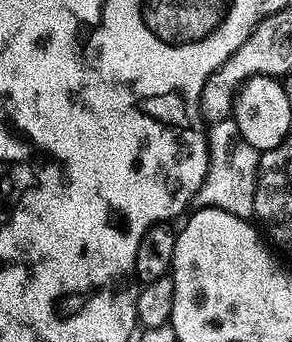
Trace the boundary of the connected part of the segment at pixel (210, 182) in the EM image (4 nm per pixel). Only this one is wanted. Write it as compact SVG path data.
M234 118L210 124L207 133L207 152L209 153L209 165L205 173L205 181L199 192L195 194L194 202L199 207L225 209L237 217L250 220L255 214L255 186L259 172L260 152L255 151L253 145L249 145L249 141L245 141L245 137L241 137L241 129L237 129Z

